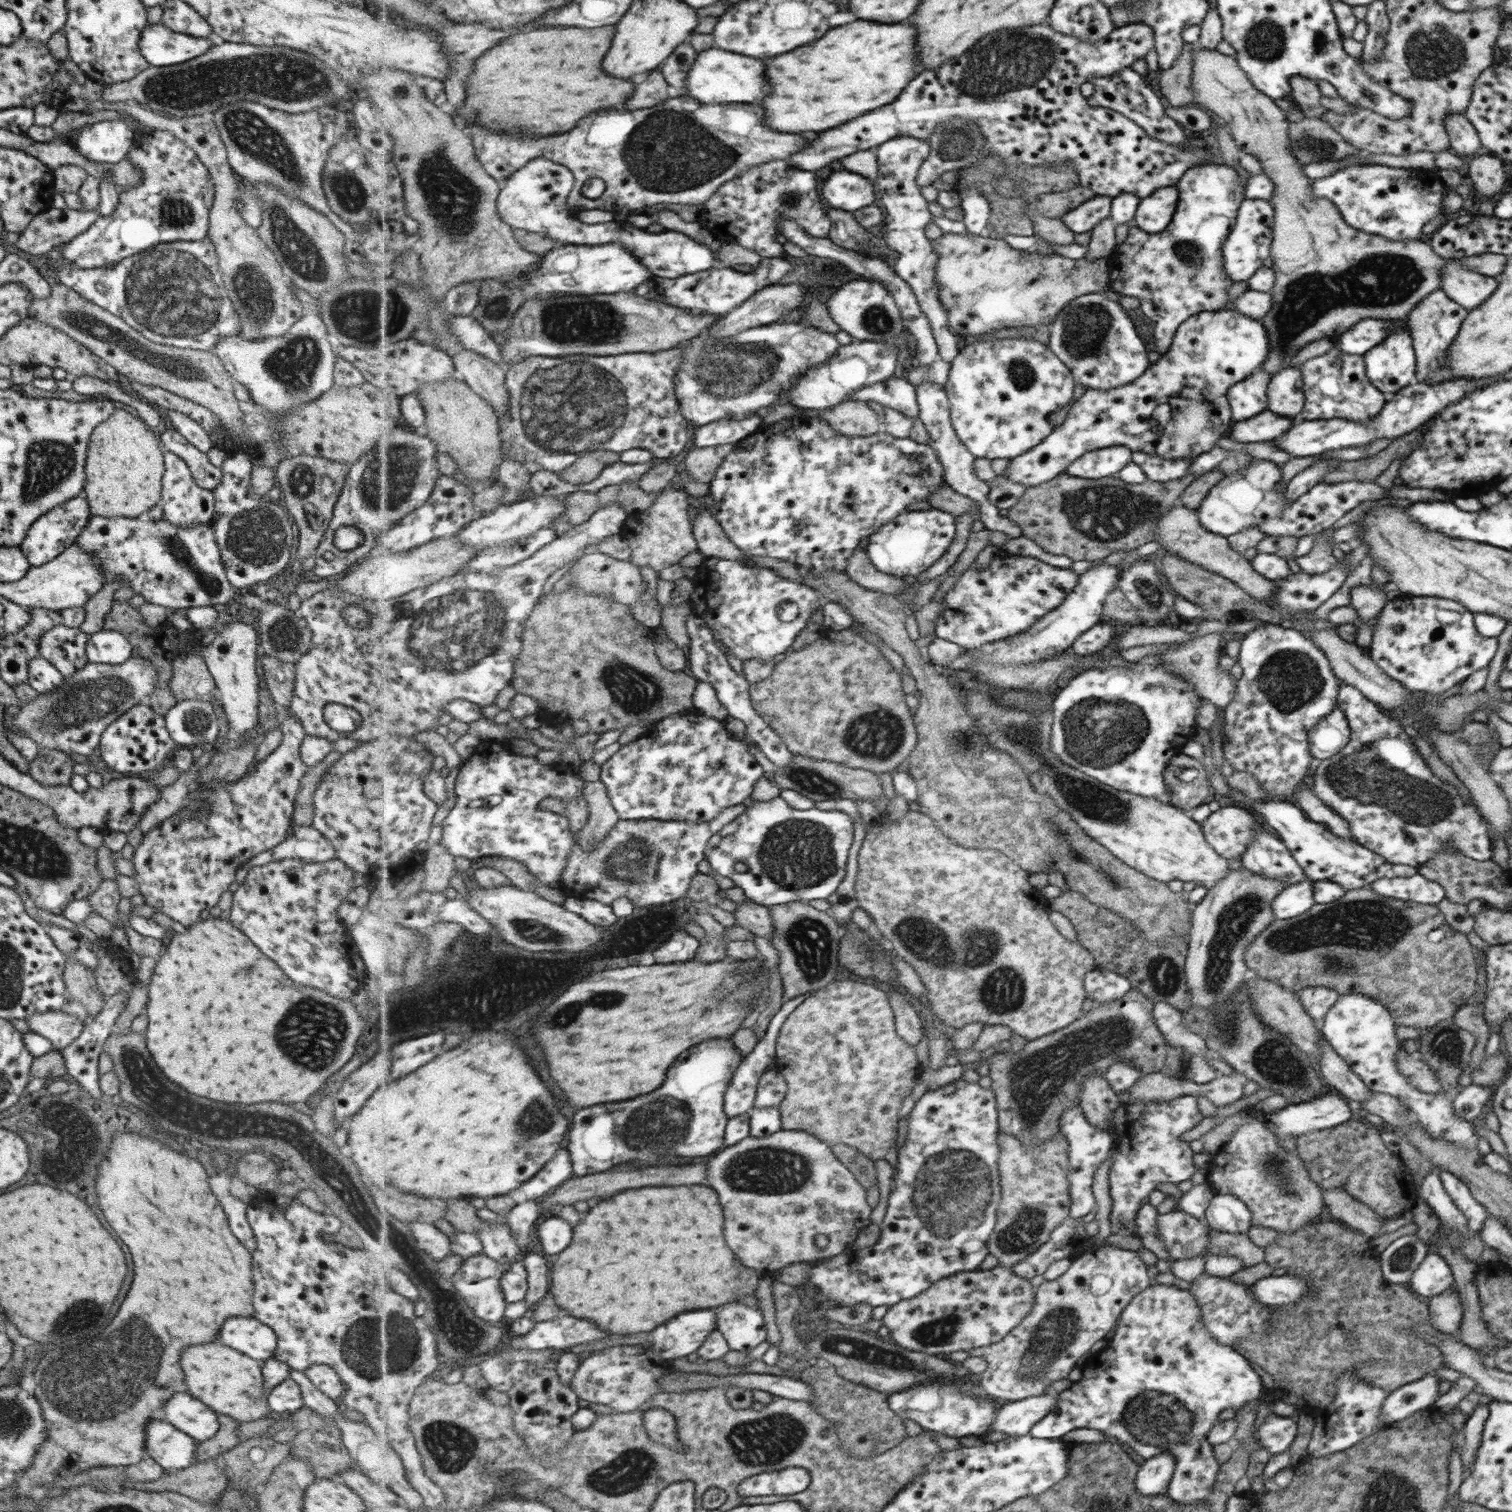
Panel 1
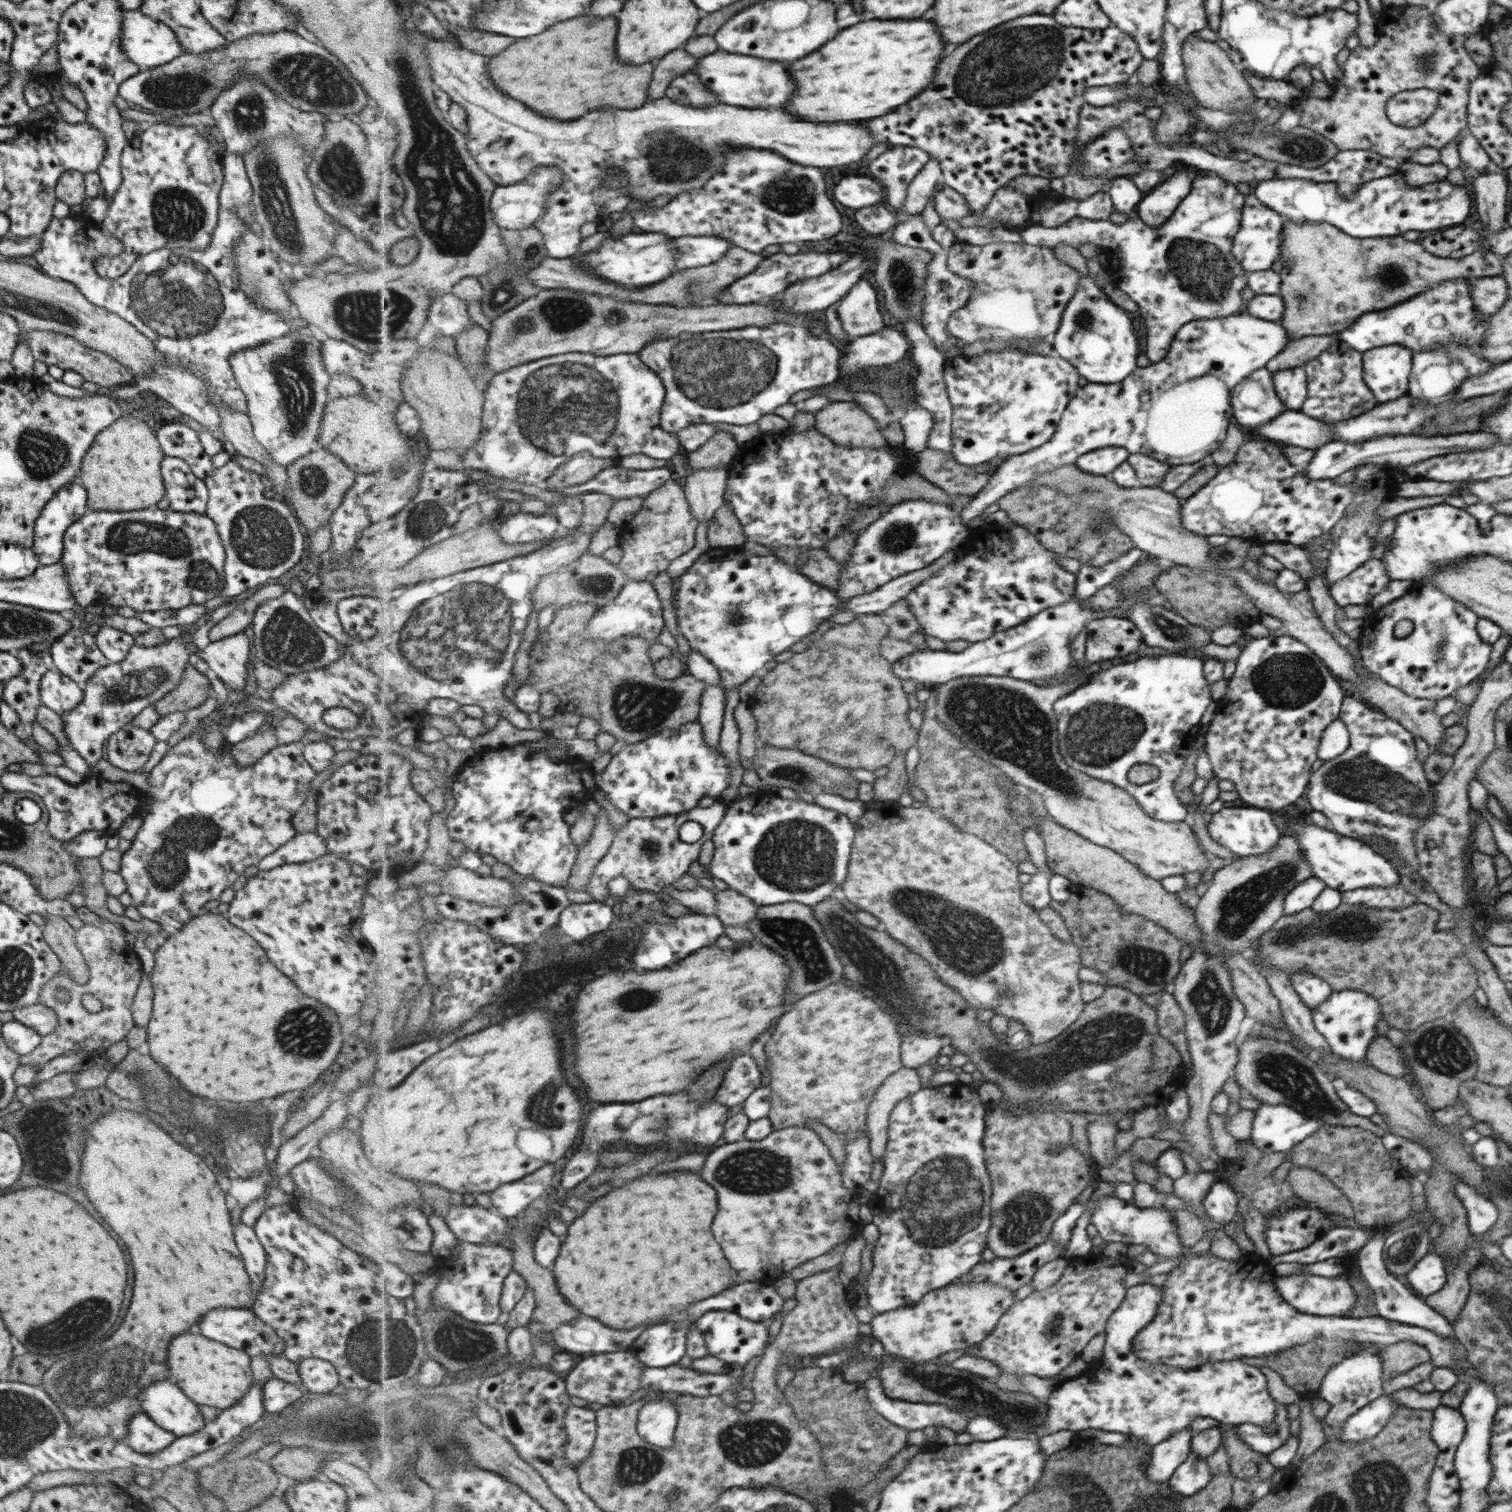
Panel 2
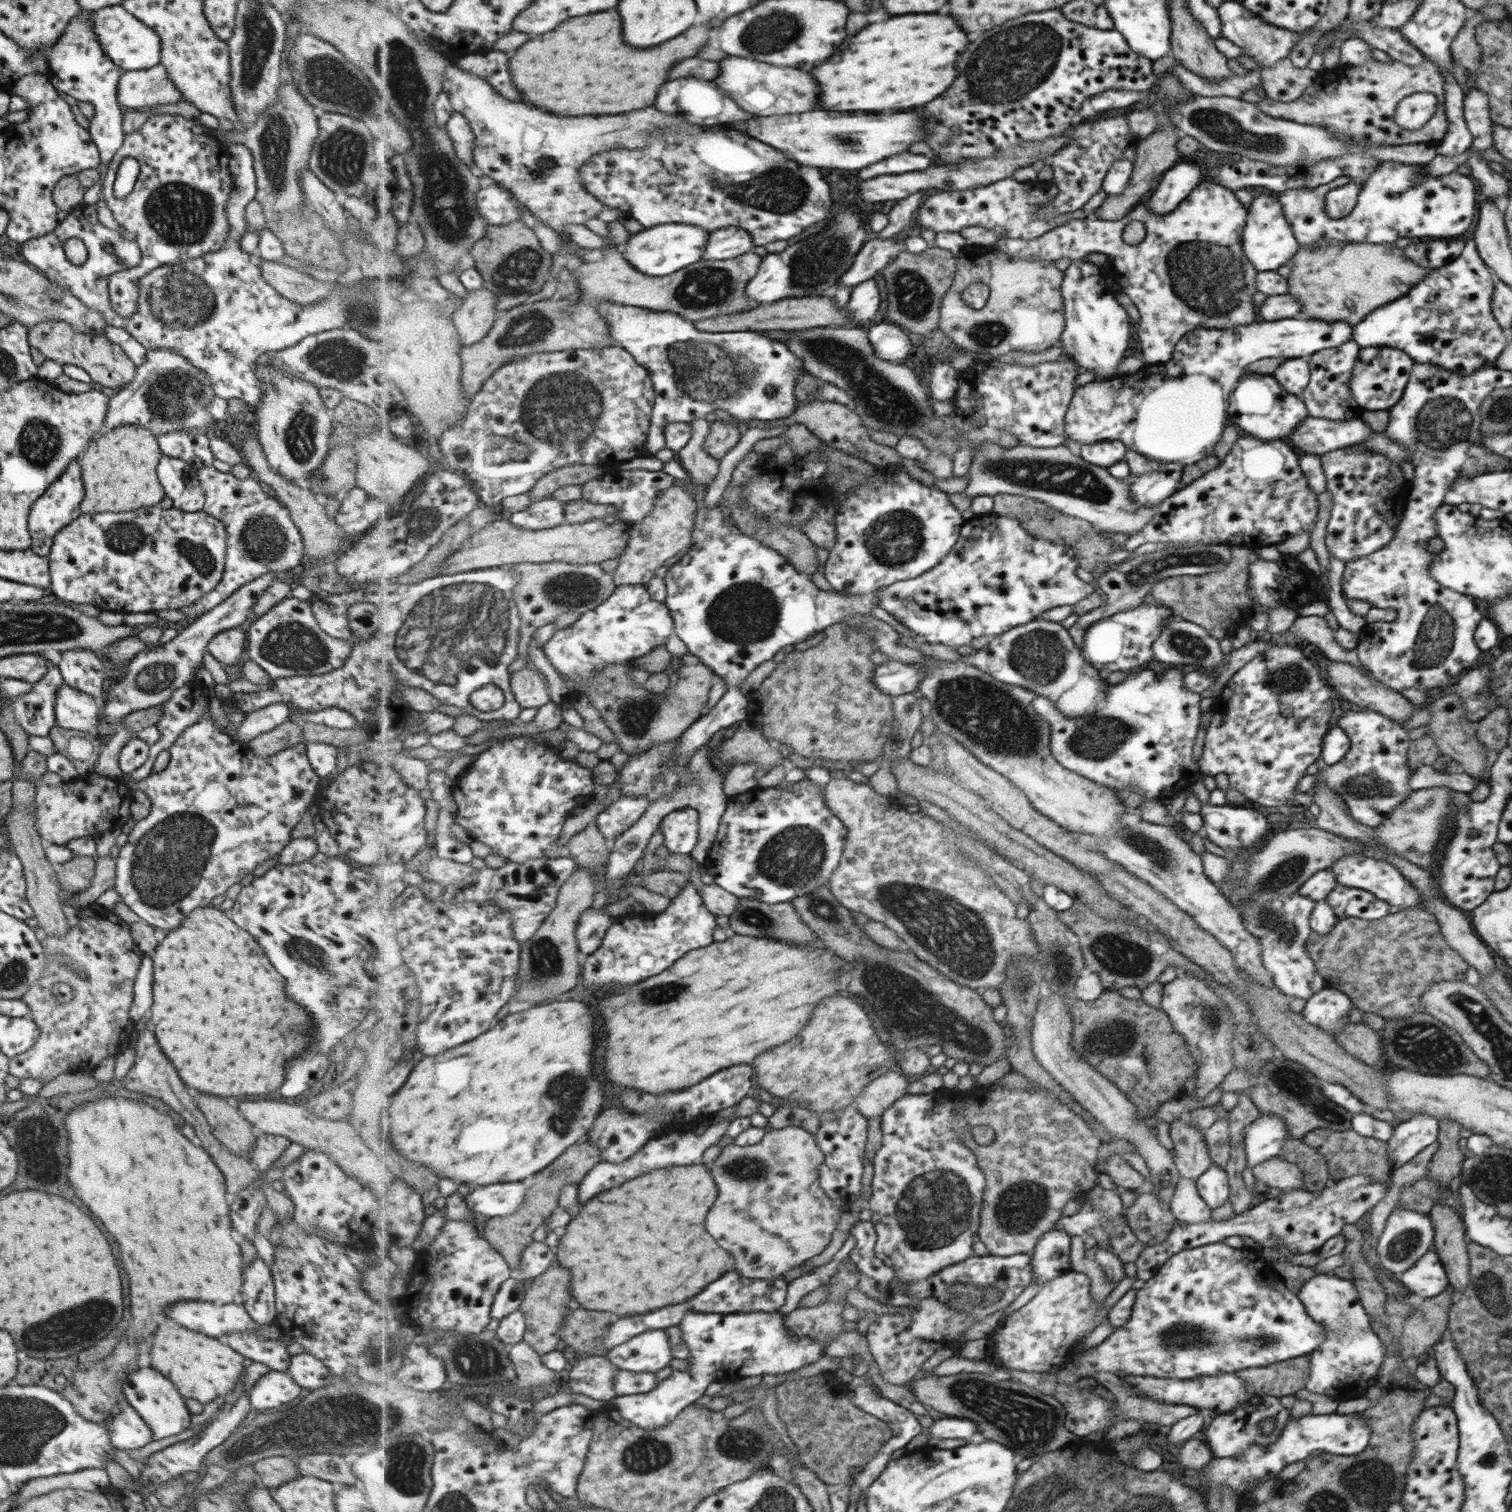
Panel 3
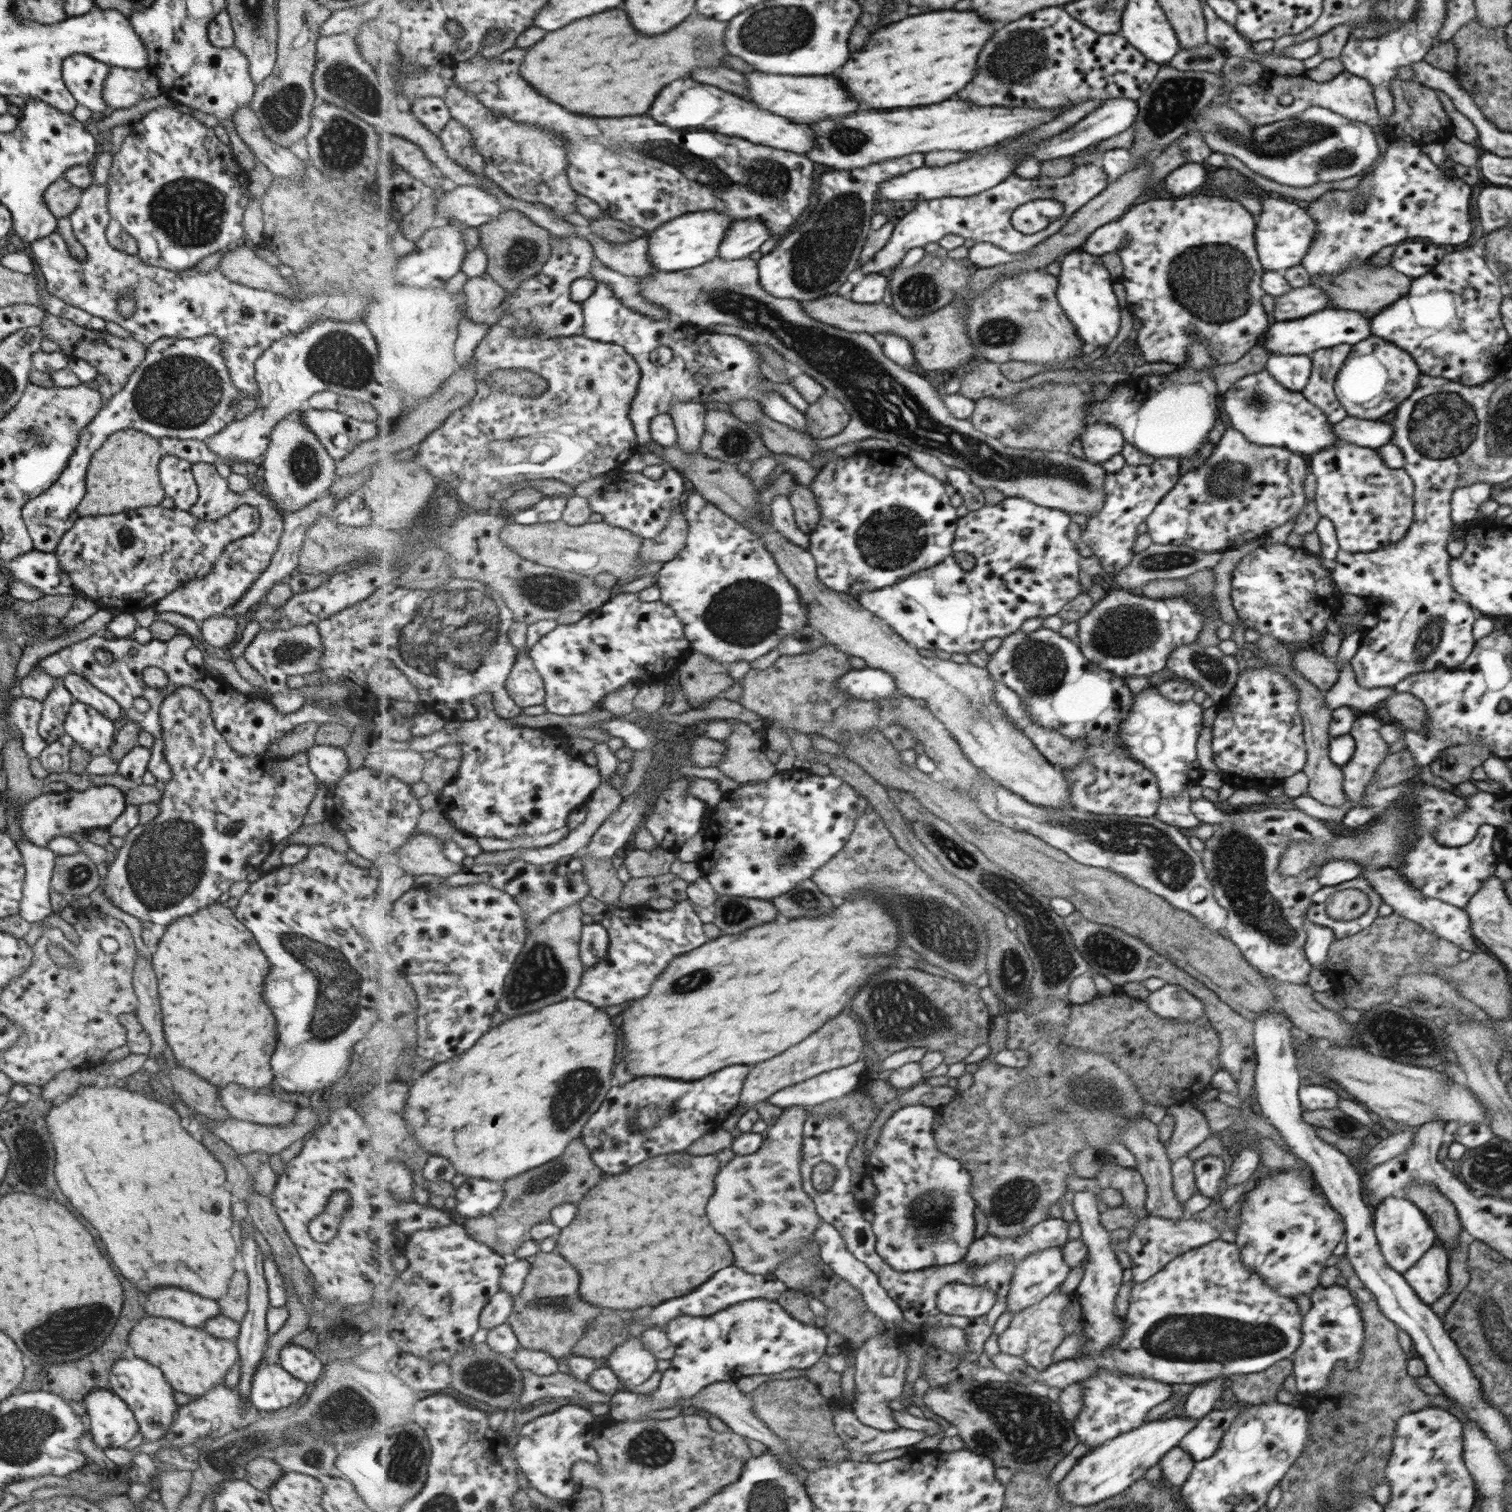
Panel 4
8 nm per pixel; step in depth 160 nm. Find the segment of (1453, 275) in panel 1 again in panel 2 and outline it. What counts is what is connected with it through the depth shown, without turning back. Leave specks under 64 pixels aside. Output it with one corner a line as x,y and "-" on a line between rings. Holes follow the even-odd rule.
1501,275
1471,278
1468,282
1470,282
1470,298
1478,313
1483,316
1498,313
1509,297
1509,287

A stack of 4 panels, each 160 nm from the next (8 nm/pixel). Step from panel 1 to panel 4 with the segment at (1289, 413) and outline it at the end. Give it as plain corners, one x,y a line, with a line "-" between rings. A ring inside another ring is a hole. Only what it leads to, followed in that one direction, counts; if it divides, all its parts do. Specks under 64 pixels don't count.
1269,353
1265,370
1287,390
1301,392
1308,382
1311,362
1304,354

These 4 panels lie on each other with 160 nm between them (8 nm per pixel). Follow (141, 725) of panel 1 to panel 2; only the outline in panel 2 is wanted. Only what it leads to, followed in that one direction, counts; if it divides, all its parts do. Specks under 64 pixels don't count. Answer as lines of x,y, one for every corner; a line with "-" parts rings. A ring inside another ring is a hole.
128,722
107,738
107,761
121,770
137,770
149,758
156,742
148,729

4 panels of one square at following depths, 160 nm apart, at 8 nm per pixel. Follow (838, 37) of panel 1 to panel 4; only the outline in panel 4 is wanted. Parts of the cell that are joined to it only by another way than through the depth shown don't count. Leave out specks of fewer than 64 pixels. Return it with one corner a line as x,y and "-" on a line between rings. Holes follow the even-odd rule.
941,10
931,14
919,14
887,28
875,32
865,44
865,52
853,54
849,66
845,66
839,76
843,84
849,84
853,96
861,102
871,104
873,108
905,108
905,106
929,106
943,100
949,100
961,92
977,74
977,60
987,42
993,36
993,26
989,20
971,10

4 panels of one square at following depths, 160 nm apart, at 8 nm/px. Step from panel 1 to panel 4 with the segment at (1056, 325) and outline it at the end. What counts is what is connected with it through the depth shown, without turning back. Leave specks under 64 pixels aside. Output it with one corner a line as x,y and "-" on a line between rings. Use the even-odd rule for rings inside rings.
1071,251
1059,260
1057,302
1074,326
1084,351
1092,351
1111,342
1119,330
1119,304
1111,292
1111,278
1101,264
1101,257
1081,251

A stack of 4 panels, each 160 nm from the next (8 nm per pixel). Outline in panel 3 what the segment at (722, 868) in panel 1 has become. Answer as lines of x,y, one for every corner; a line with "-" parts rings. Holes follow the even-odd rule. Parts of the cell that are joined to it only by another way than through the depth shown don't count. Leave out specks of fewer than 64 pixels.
806,778
797,782
795,786
789,788
760,788
748,790
744,794
732,796
730,804
727,808
723,820
717,833
717,840
713,844
711,856
703,863
707,873
714,877
714,882
722,886
725,890
732,892
741,899
757,899
770,905
777,905
780,902
793,902
796,898
813,893
823,885
829,885
831,877
834,876
839,863
842,862
843,854
846,851
846,843
848,838
848,829
843,820
835,815
831,807
826,802
825,790
819,790
817,784
813,784
811,780

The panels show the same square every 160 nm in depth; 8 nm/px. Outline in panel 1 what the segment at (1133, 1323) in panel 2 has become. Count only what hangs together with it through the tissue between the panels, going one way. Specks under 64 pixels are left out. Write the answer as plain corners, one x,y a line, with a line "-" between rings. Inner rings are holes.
1149,1286
1149,1288
1139,1293
1125,1309
1122,1310
1118,1318
1118,1326
1113,1330
1113,1336
1107,1341
1106,1347
1097,1353
1091,1353
1085,1364
1081,1367
1082,1373
1079,1380
1072,1382
1071,1385
1059,1393
1058,1401
1055,1402
1055,1410
1047,1413
1042,1421
1031,1429
1030,1434
1038,1439
1060,1439
1066,1432
1074,1428
1095,1429
1103,1434
1103,1437
1114,1436
1125,1446
1130,1446
1135,1452
1144,1459
1157,1457
1158,1454
1172,1454
1175,1459
1174,1471
1170,1481
1166,1486
1166,1495
1170,1499
1175,1499
1181,1504
1193,1505
1200,1502
1202,1498
1211,1496
1213,1486
1217,1482
1218,1474
1223,1474
1223,1466
1217,1464
1213,1456
1213,1446
1207,1442
1207,1434
1212,1427
1219,1424
1219,1418
1223,1418
1223,1410
1234,1407
1241,1410
1242,1406
1257,1408
1257,1403
1262,1402
1265,1397
1265,1388
1261,1386
1259,1376
1251,1369
1246,1358
1240,1355
1234,1346
1223,1346
1217,1339
1207,1331
1206,1324
1203,1324
1203,1316
1199,1311
1198,1300
1190,1292
1179,1290
1174,1286

